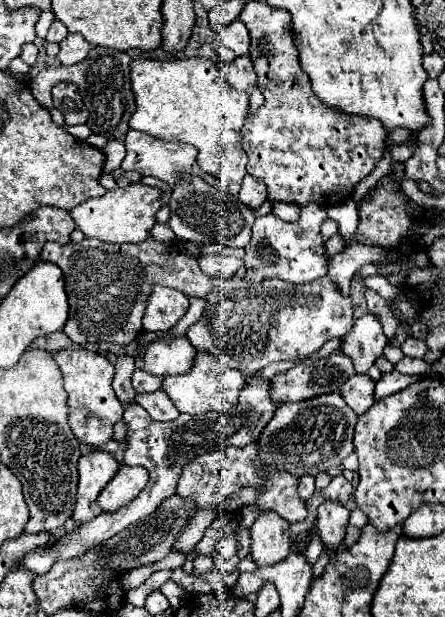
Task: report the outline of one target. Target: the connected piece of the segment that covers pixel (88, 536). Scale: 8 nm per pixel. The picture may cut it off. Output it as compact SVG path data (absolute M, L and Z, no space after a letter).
M247 376L245 388L241 390L239 400L235 402L235 406L229 412L209 412L209 414L201 414L201 416L180 414L179 418L173 422L151 420L149 414L137 402L123 404L123 408L125 408L123 422L127 426L125 464L147 468L149 470L147 486L129 506L123 506L115 512L103 512L95 520L91 520L89 524L81 524L73 532L65 534L55 546L33 552L31 556L27 556L27 560L23 560L23 568L33 570L35 574L45 574L45 572L49 572L51 562L55 562L57 556L63 556L63 558L79 556L79 552L85 552L89 546L109 540L111 536L115 536L117 532L121 532L129 524L149 516L151 510L157 510L157 506L167 496L175 494L175 486L181 476L183 464L187 464L189 460L193 460L195 456L199 456L203 452L213 452L213 450L219 450L225 446L243 448L243 446L251 444L253 440L257 440L261 430L267 426L267 422L273 418L275 410L277 410L275 400L271 400L271 388L273 388L271 380L259 378L259 376Z

